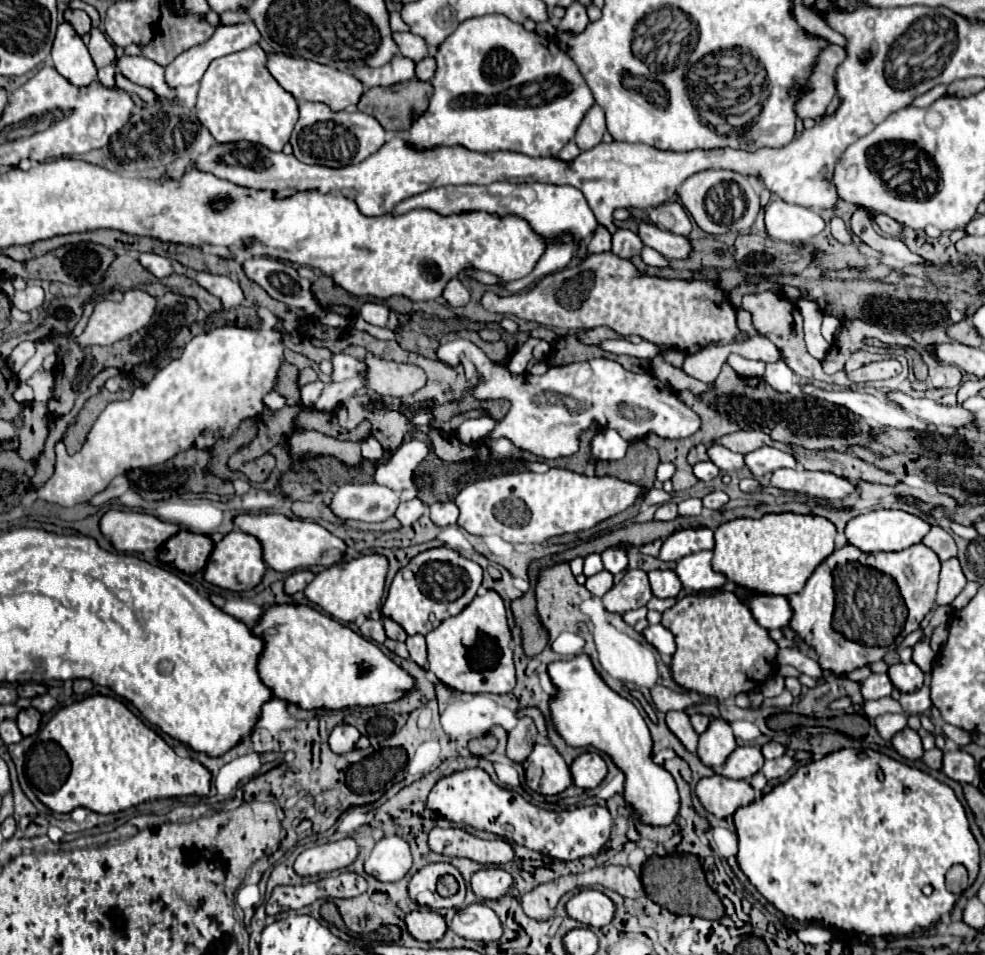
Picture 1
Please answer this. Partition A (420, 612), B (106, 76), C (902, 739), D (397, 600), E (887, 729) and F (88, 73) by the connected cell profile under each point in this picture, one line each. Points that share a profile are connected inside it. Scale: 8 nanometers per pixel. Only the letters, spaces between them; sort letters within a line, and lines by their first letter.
A D
B
C
E
F

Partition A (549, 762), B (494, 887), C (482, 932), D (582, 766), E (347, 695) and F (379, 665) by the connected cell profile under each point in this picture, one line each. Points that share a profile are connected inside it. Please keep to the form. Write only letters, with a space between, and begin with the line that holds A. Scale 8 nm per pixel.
A
B
C
D
E F

